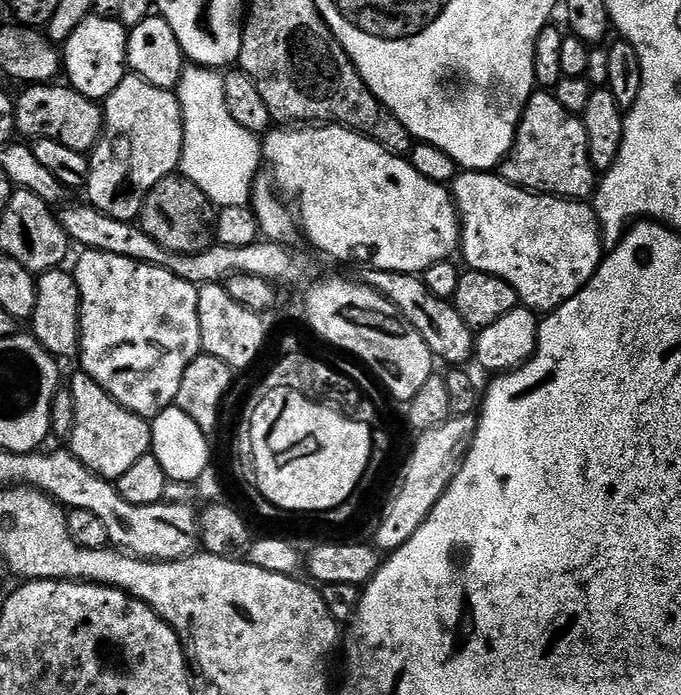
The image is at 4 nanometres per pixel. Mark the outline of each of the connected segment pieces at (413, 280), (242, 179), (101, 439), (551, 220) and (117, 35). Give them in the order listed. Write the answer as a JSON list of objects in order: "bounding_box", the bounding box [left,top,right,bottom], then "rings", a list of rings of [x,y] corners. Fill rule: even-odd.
[{"bounding_box":[362,268,476,366],"rings":[[[368,268],[365,273],[365,276],[362,276],[363,283],[376,292],[381,292],[399,310],[404,321],[410,326],[414,326],[414,330],[418,330],[418,334],[422,334],[426,346],[430,346],[433,357],[437,361],[445,360],[448,366],[464,366],[467,365],[467,360],[473,359],[476,347],[474,329],[466,326],[466,322],[462,322],[462,314],[458,314],[456,305],[451,300],[443,300],[438,298],[438,294],[430,294],[430,290],[426,290],[423,279],[411,272],[380,272],[377,268]]]},{"bounding_box":[178,66,262,209],"rings":[[[188,66],[185,67],[184,73],[180,75],[180,82],[178,85],[178,95],[180,98],[180,109],[182,110],[182,118],[184,119],[184,149],[180,155],[180,166],[179,171],[187,178],[190,182],[194,182],[198,186],[198,190],[202,190],[202,194],[206,194],[206,198],[211,200],[213,205],[217,209],[229,208],[230,206],[242,206],[248,204],[252,198],[252,185],[258,178],[260,164],[262,168],[262,144],[256,136],[248,128],[243,128],[238,121],[232,117],[232,112],[228,109],[228,92],[224,89],[224,80],[219,71],[210,68],[201,68],[199,66]]]},{"bounding_box":[66,370,152,481],"rings":[[[76,370],[66,390],[74,398],[74,430],[70,437],[70,451],[96,476],[115,481],[138,462],[138,458],[152,451],[152,425],[138,414],[126,410],[90,374]]]},{"bounding_box":[450,171,602,314],"rings":[[[461,171],[456,179],[450,185],[453,200],[456,201],[456,210],[460,214],[460,242],[458,245],[459,255],[464,255],[464,260],[469,269],[473,272],[485,272],[486,274],[494,274],[498,278],[502,278],[506,282],[510,282],[510,286],[514,286],[517,301],[523,307],[532,309],[537,314],[547,314],[553,312],[558,306],[562,306],[570,298],[574,298],[574,294],[581,292],[583,288],[590,282],[590,278],[596,272],[596,267],[600,265],[602,259],[602,237],[600,235],[600,223],[596,217],[596,209],[591,203],[584,200],[566,200],[563,196],[553,196],[551,194],[537,194],[529,192],[527,188],[519,188],[514,186],[510,181],[503,180],[495,171],[491,172],[470,172]]]},{"bounding_box":[62,14,129,102],"rings":[[[93,14],[80,23],[62,45],[62,72],[65,77],[68,75],[67,83],[75,92],[103,102],[118,90],[118,82],[122,82],[128,68],[128,34],[129,29],[110,16]]]}]

